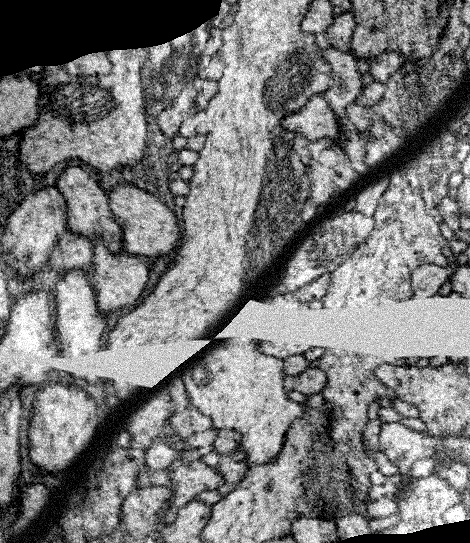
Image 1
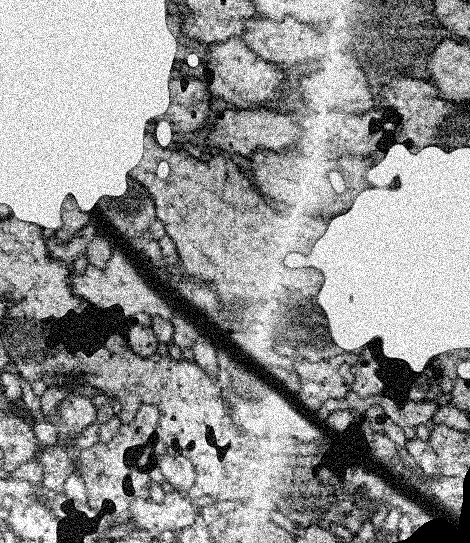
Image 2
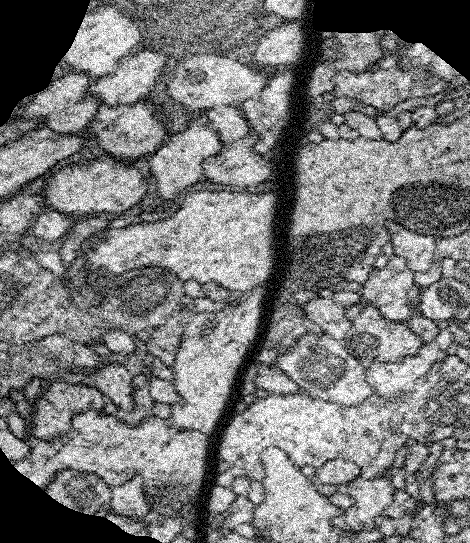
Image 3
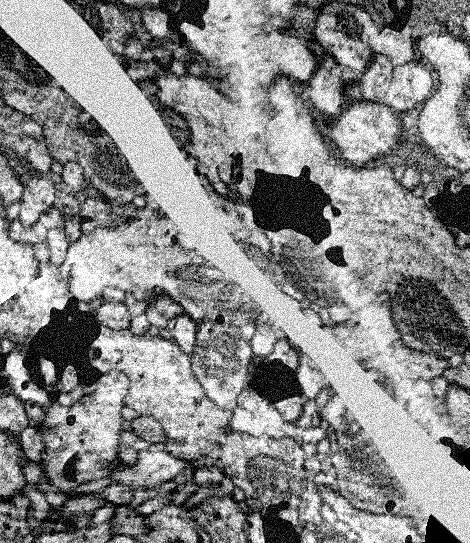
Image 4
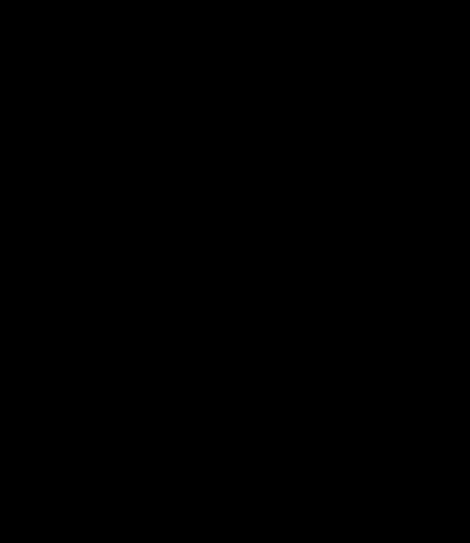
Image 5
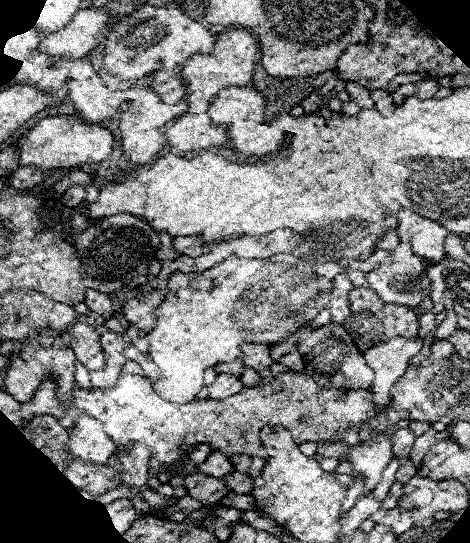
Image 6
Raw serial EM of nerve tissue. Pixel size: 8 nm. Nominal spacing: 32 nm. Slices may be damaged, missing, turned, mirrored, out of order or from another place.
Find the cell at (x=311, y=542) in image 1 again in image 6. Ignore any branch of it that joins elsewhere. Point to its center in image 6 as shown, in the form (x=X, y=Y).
(x=90, y=443)

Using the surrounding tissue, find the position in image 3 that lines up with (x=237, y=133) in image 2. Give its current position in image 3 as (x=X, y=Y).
(x=179, y=167)

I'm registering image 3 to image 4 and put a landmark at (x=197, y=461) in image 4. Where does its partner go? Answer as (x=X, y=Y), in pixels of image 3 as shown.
(x=396, y=458)

